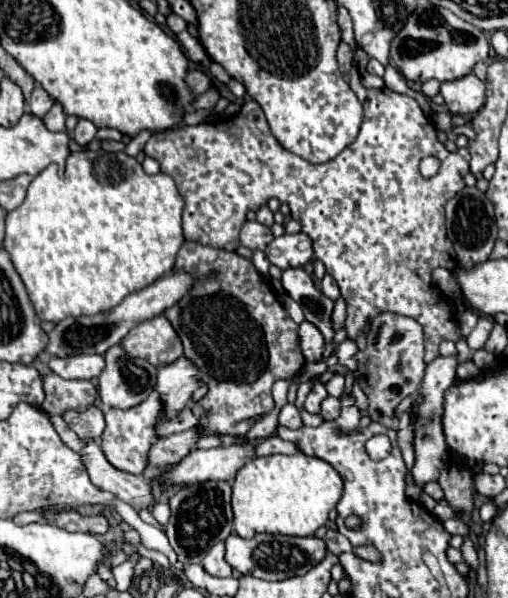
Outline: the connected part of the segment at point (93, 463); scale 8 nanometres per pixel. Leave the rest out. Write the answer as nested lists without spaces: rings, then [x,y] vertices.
[[[86,439],[86,447],[80,455],[82,455],[86,471],[96,487],[110,491],[112,495],[116,495],[124,503],[130,503],[130,505],[138,503],[148,511],[152,509],[152,505],[156,501],[154,501],[152,489],[146,485],[146,481],[138,475],[120,471],[114,465],[110,465],[96,441]]]

